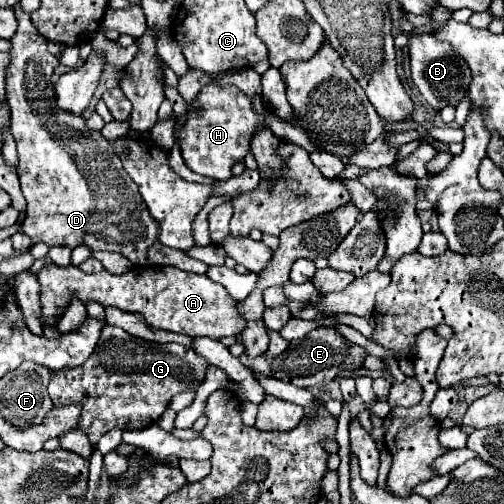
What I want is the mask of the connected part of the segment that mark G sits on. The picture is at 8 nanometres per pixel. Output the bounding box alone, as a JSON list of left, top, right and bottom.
[49,324,211,444]

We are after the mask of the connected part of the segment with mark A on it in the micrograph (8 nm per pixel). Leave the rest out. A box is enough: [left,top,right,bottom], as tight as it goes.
[37,264,245,340]

